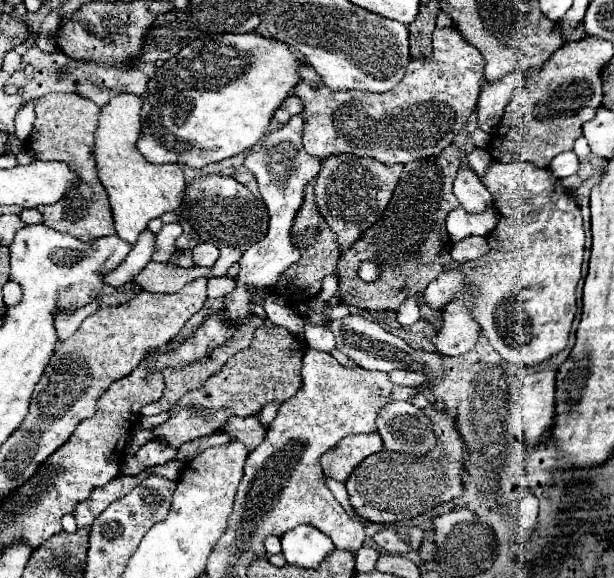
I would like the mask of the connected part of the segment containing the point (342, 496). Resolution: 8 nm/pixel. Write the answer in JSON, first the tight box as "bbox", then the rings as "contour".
{"bbox":[324,476,364,522],"contour":[[[324,476],[324,482],[328,484],[328,488],[334,492],[334,496],[336,496],[336,500],[346,508],[346,512],[352,516],[352,518],[356,518],[356,520],[360,520],[360,522],[364,522],[352,508],[350,508],[350,502],[348,502],[348,492],[346,492],[346,488],[344,488],[344,482],[334,482],[332,478],[328,478],[328,476]]]}

